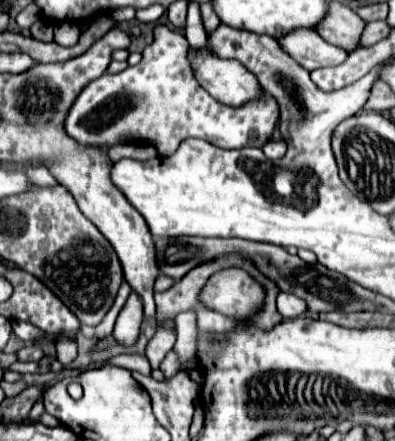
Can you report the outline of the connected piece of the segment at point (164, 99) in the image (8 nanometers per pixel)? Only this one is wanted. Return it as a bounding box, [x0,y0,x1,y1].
[65,25,279,157]

